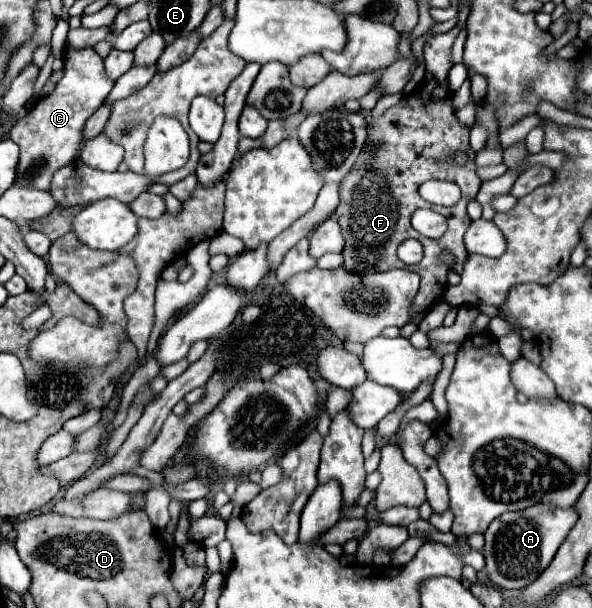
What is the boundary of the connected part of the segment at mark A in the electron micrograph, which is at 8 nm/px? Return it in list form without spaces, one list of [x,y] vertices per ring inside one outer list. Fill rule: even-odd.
[[[547,504],[531,506],[521,512],[505,512],[501,516],[503,526],[495,526],[495,522],[489,524],[485,530],[485,546],[483,554],[487,560],[485,572],[489,580],[499,588],[525,588],[529,586],[539,574],[551,564],[555,552],[567,538],[571,526],[575,524],[575,510],[555,510]]]

